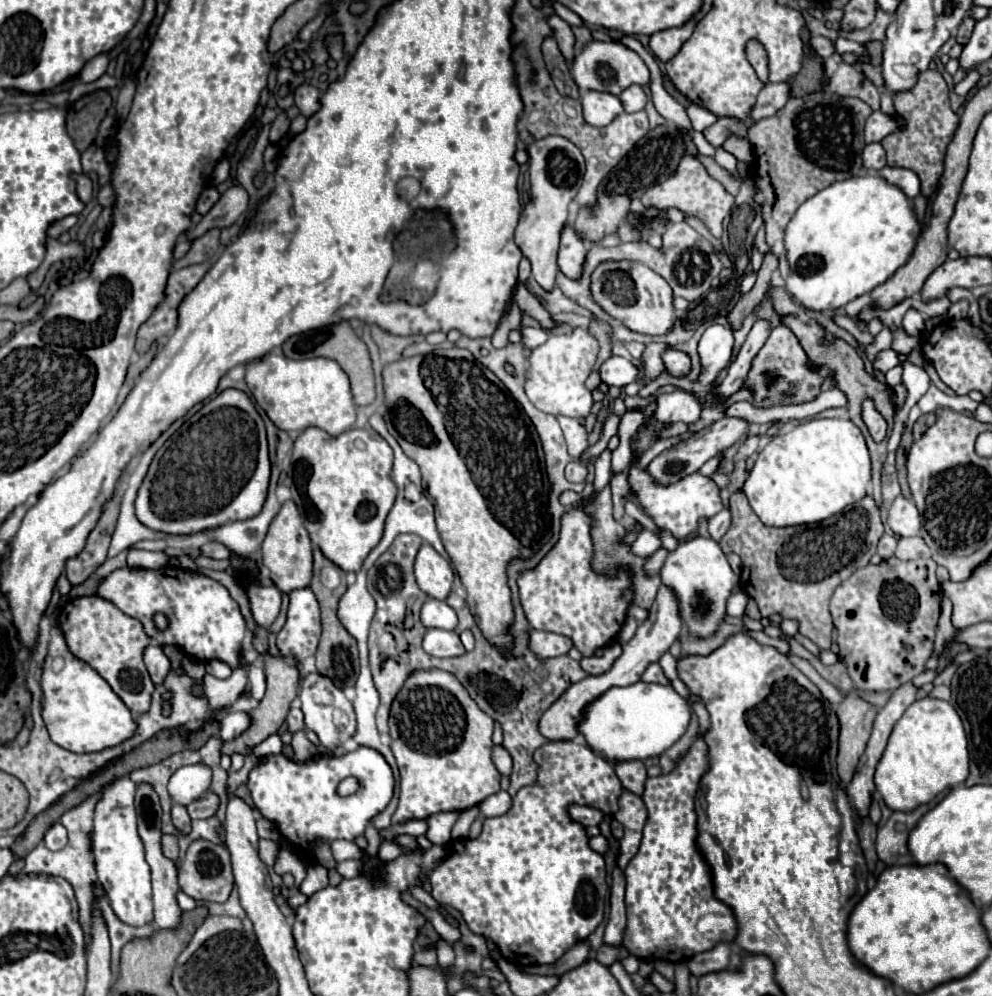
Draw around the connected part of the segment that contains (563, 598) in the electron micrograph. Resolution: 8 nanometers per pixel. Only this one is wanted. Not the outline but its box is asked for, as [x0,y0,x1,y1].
[519,507,631,657]

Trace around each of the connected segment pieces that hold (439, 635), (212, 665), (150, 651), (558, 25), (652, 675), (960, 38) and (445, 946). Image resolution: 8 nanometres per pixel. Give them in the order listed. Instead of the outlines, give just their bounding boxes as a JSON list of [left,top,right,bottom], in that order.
[[423,629,465,657],[205,659,231,679],[145,645,171,685],[547,15,575,65],[641,663,669,685],[957,19,975,45],[437,941,455,971]]

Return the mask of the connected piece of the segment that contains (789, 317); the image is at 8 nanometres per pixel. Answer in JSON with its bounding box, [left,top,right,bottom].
[769,287,895,417]

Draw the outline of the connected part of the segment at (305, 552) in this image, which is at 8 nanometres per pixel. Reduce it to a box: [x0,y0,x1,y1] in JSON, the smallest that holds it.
[263,501,313,593]

